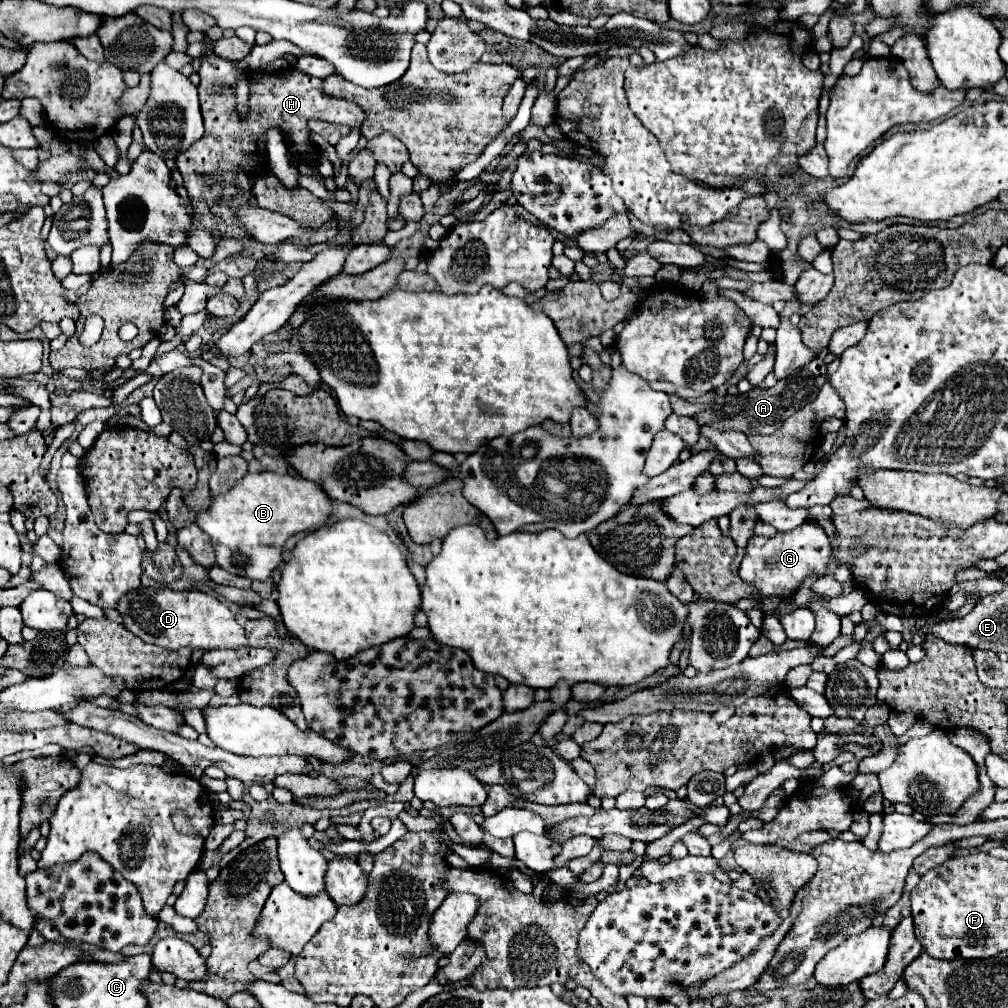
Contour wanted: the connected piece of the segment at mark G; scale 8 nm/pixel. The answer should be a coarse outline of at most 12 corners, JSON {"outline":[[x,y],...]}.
{"outline":[[806,522],[750,538],[738,572],[766,596],[792,598],[826,572],[832,548]]}

